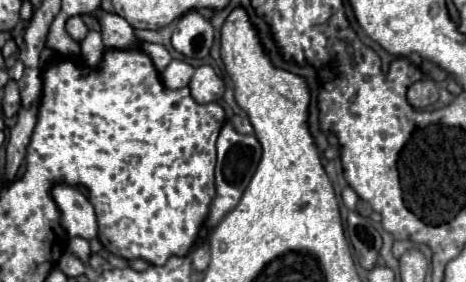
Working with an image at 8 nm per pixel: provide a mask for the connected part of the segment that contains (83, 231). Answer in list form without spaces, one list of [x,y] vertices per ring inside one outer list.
[[[55,183],[51,197],[61,213],[61,225],[69,237],[97,237],[97,217],[89,199],[73,185]]]

